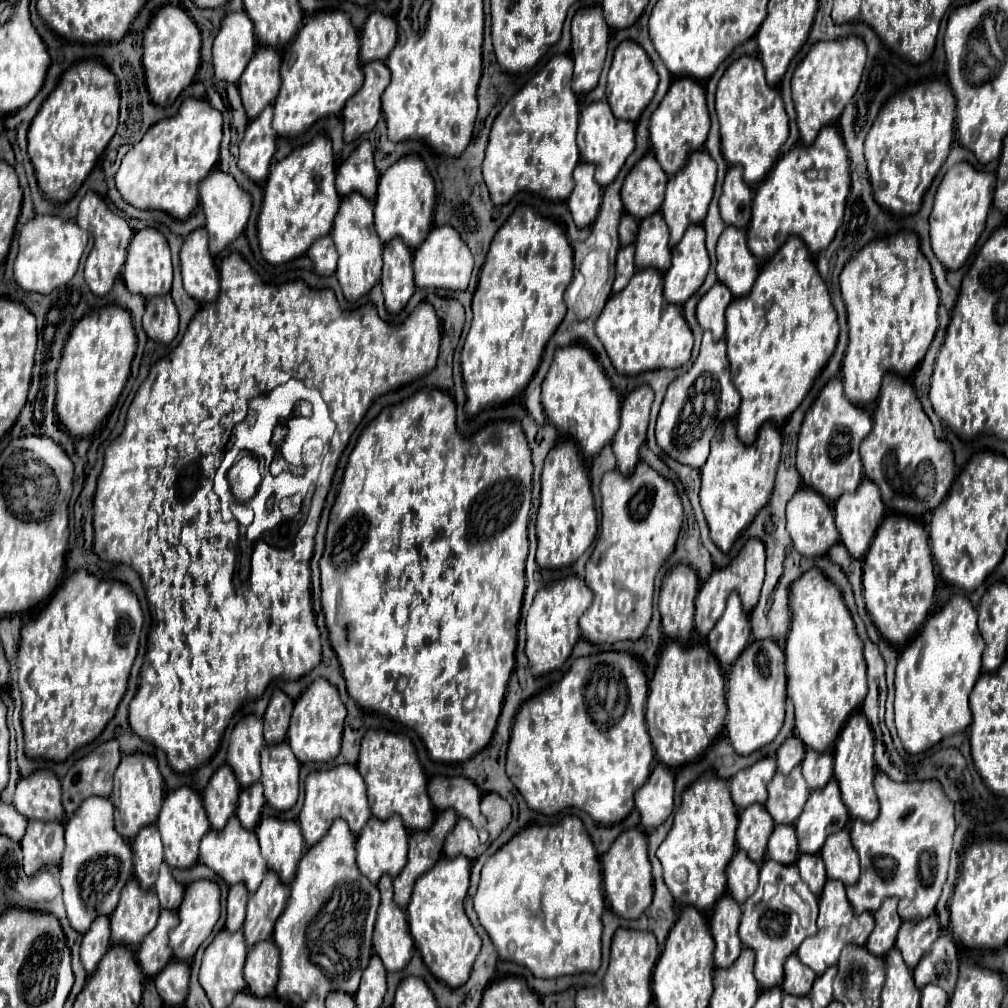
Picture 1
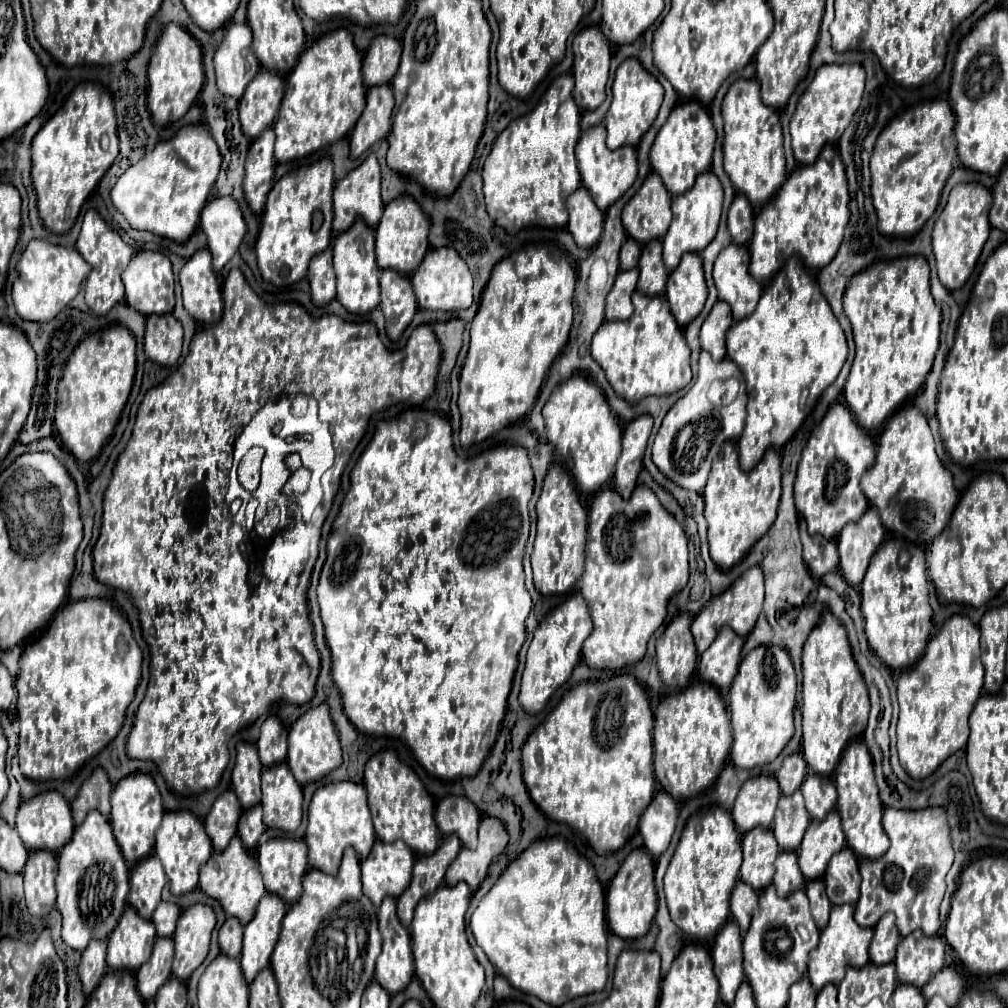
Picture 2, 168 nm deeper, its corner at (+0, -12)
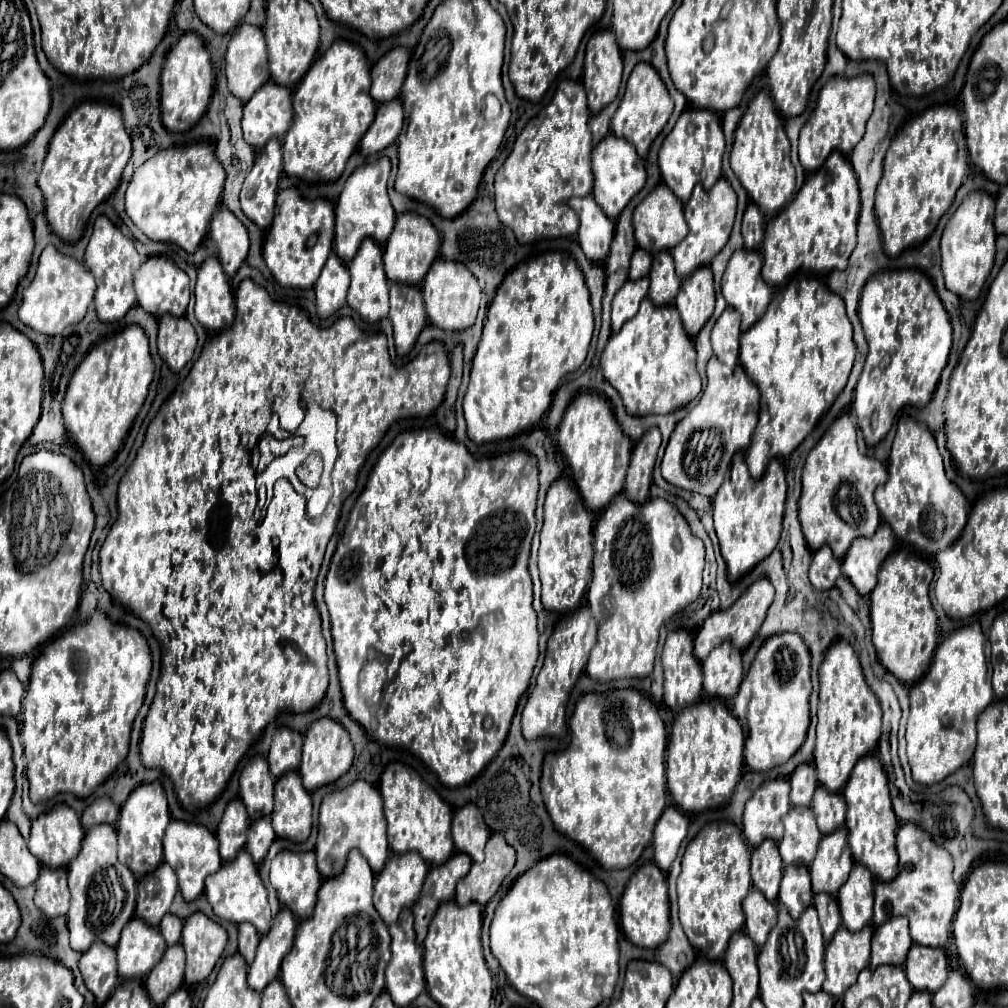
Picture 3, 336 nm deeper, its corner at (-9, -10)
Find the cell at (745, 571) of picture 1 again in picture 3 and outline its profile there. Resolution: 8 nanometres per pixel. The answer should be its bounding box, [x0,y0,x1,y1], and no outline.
[695,577,775,661]

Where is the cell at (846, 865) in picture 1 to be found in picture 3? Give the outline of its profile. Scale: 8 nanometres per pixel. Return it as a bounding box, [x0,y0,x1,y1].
[837,863,873,931]

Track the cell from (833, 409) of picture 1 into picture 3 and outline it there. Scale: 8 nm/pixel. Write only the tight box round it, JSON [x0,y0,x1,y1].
[799,413,885,559]

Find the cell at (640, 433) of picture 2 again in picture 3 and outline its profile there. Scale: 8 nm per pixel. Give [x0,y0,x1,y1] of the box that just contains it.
[625,427,661,503]

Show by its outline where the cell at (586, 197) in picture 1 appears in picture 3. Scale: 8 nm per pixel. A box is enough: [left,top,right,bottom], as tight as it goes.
[571,195,615,263]

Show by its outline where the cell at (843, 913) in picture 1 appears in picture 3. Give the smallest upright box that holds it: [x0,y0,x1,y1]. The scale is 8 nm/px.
[823,927,873,999]

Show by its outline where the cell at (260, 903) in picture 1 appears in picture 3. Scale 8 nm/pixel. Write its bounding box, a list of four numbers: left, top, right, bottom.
[247,907,297,991]

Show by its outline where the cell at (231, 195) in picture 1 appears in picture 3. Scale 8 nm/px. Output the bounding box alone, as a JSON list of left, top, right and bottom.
[209,207,249,277]

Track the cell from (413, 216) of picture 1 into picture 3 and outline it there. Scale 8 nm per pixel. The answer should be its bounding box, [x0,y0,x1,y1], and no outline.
[383,211,439,285]

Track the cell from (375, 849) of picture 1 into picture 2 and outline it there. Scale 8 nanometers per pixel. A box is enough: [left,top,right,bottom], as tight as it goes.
[360,839,414,907]

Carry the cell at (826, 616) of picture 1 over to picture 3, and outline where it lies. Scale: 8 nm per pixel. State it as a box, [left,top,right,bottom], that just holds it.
[813,639,881,791]

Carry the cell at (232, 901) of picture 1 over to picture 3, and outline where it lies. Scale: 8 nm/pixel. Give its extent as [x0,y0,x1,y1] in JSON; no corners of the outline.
[239,923,259,963]

